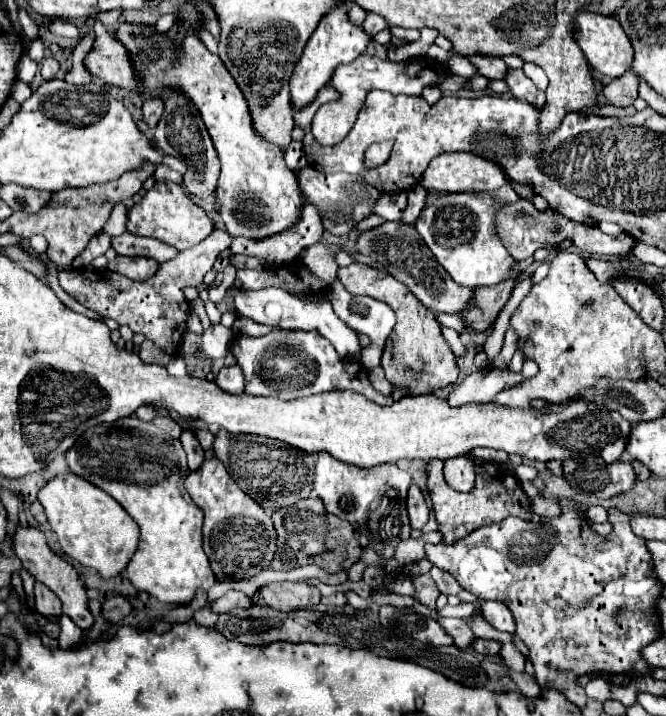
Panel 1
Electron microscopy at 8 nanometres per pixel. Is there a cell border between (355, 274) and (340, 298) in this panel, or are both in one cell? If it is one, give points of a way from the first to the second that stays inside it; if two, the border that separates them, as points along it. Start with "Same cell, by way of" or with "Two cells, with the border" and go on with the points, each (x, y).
Two cells, with the border (339, 280), (346, 288), (346, 291), (349, 291), (352, 295), (373, 297), (378, 299), (378, 301), (387, 303), (395, 315)

